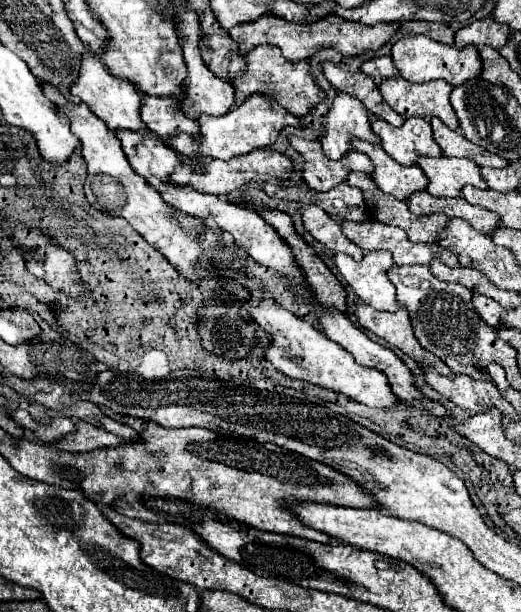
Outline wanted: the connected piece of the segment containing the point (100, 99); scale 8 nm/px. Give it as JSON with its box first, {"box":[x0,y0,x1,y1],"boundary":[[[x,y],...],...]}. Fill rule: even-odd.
{"box":[70,49,146,131],"boundary":[[[84,49],[82,53],[82,65],[76,81],[70,87],[70,93],[80,97],[88,107],[108,125],[108,129],[132,129],[132,131],[144,131],[146,125],[140,119],[140,103],[142,93],[128,81],[114,77],[108,67],[100,61],[98,55],[94,55],[90,49]]]}

